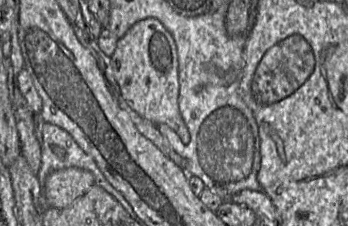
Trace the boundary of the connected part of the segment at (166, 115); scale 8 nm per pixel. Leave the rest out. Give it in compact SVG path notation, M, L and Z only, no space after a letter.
M147 18L135 23L121 38L111 55L112 74L118 84L121 96L127 104L142 118L156 126L166 124L181 138L184 144L189 143L190 133L179 111L179 78L178 52L171 33L154 18Z

